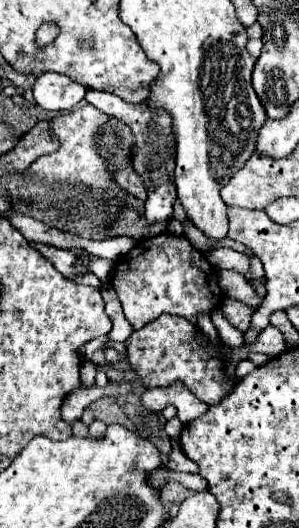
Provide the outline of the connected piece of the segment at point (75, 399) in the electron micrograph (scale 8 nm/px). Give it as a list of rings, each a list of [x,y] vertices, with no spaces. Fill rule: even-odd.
[[[91,386],[91,388],[87,388],[87,390],[75,390],[71,396],[65,398],[65,402],[63,402],[63,406],[61,406],[61,418],[63,418],[69,426],[73,426],[73,422],[81,420],[83,410],[85,410],[91,402],[95,402],[95,400],[107,396],[107,394],[113,394],[113,388],[115,388],[115,386],[105,386],[105,388]]]

